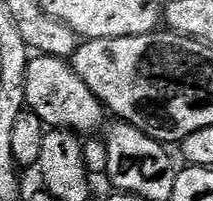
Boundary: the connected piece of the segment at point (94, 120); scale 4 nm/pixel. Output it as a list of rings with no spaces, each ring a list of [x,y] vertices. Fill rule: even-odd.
[[[34,56],[26,64],[26,106],[29,113],[40,116],[47,127],[59,130],[94,132],[102,122],[99,95],[76,76],[73,65],[64,58]]]

